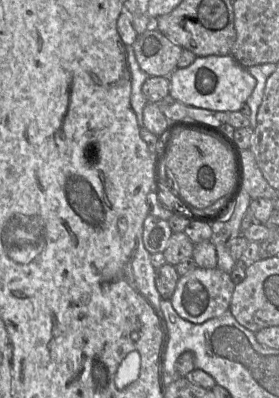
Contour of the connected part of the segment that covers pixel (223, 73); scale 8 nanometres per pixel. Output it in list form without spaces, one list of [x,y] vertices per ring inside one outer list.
[[[231,54],[197,57],[190,66],[175,69],[169,79],[169,94],[174,99],[189,106],[225,112],[240,111],[256,86],[256,79]]]

